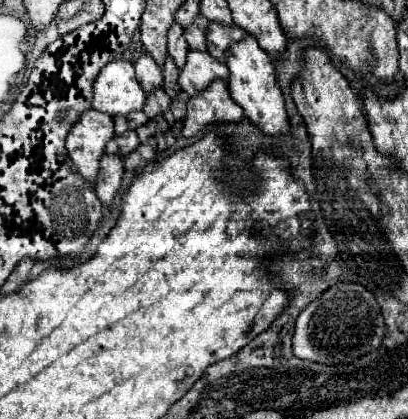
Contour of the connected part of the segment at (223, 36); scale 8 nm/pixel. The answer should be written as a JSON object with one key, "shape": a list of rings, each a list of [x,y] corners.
{"shape":[[[211,22],[209,32],[207,32],[207,42],[209,42],[209,54],[213,58],[217,58],[219,62],[227,62],[227,50],[231,44],[245,40],[247,32],[241,30],[239,26],[225,26],[225,24],[217,24]]]}

